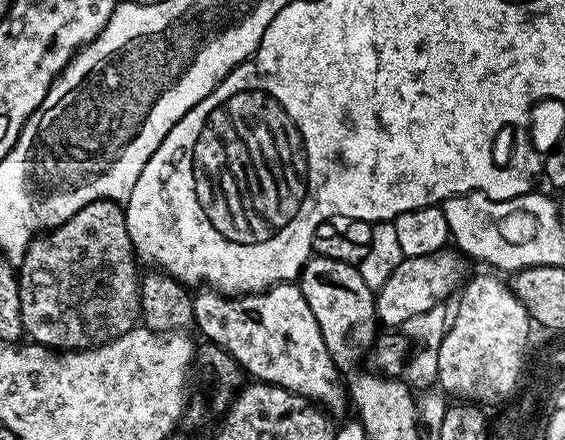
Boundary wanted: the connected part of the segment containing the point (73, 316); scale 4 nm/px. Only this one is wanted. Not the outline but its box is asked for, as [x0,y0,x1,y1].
[18,200,141,349]

